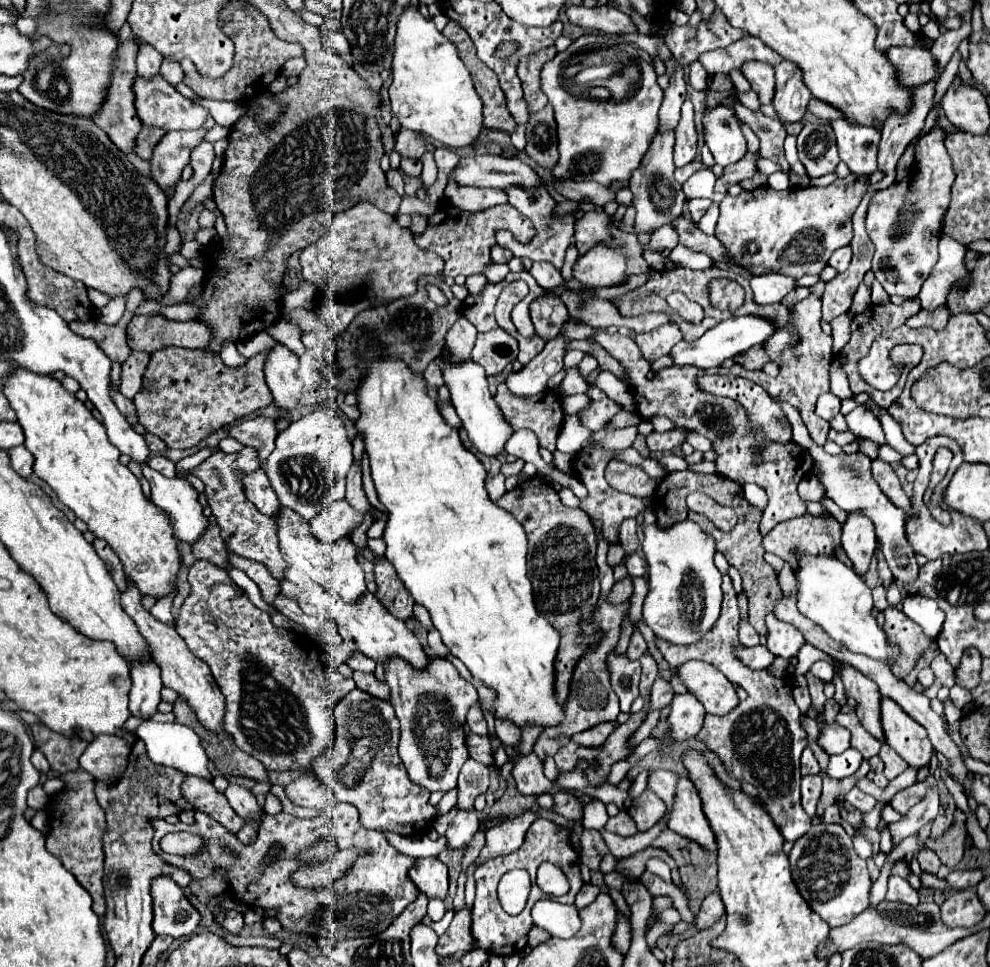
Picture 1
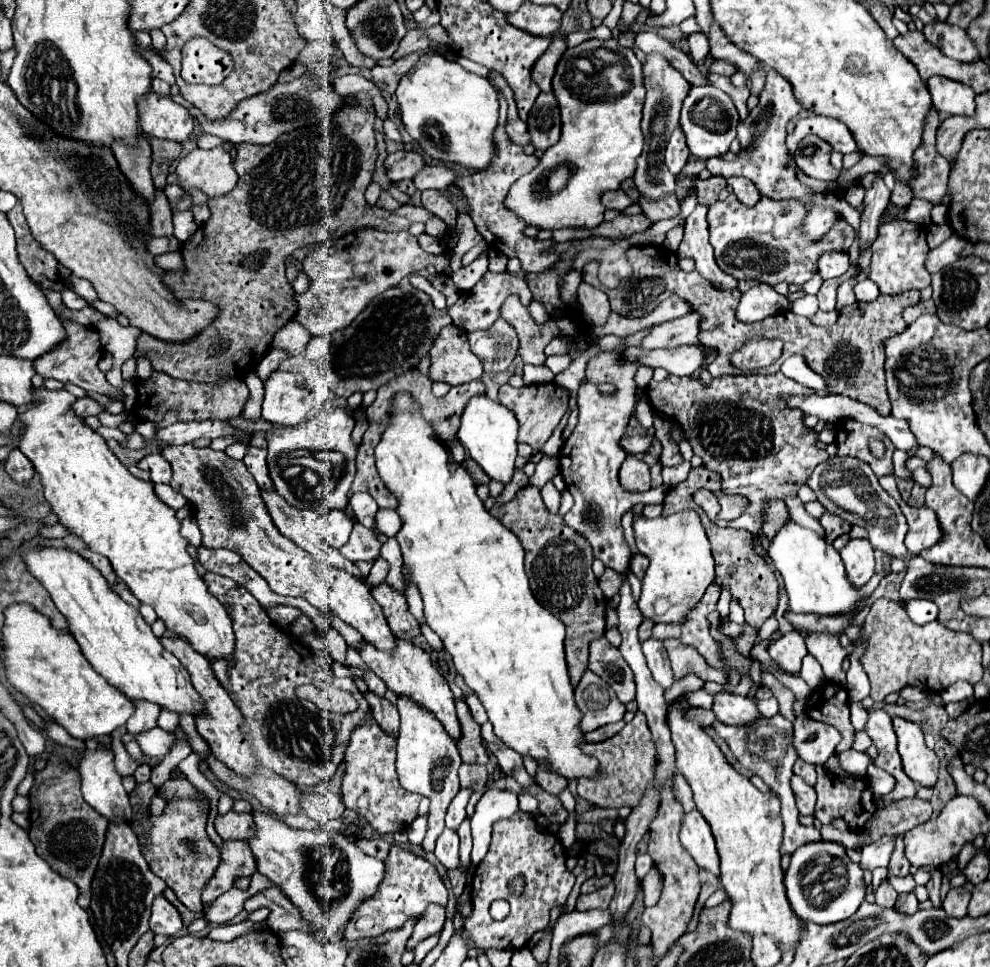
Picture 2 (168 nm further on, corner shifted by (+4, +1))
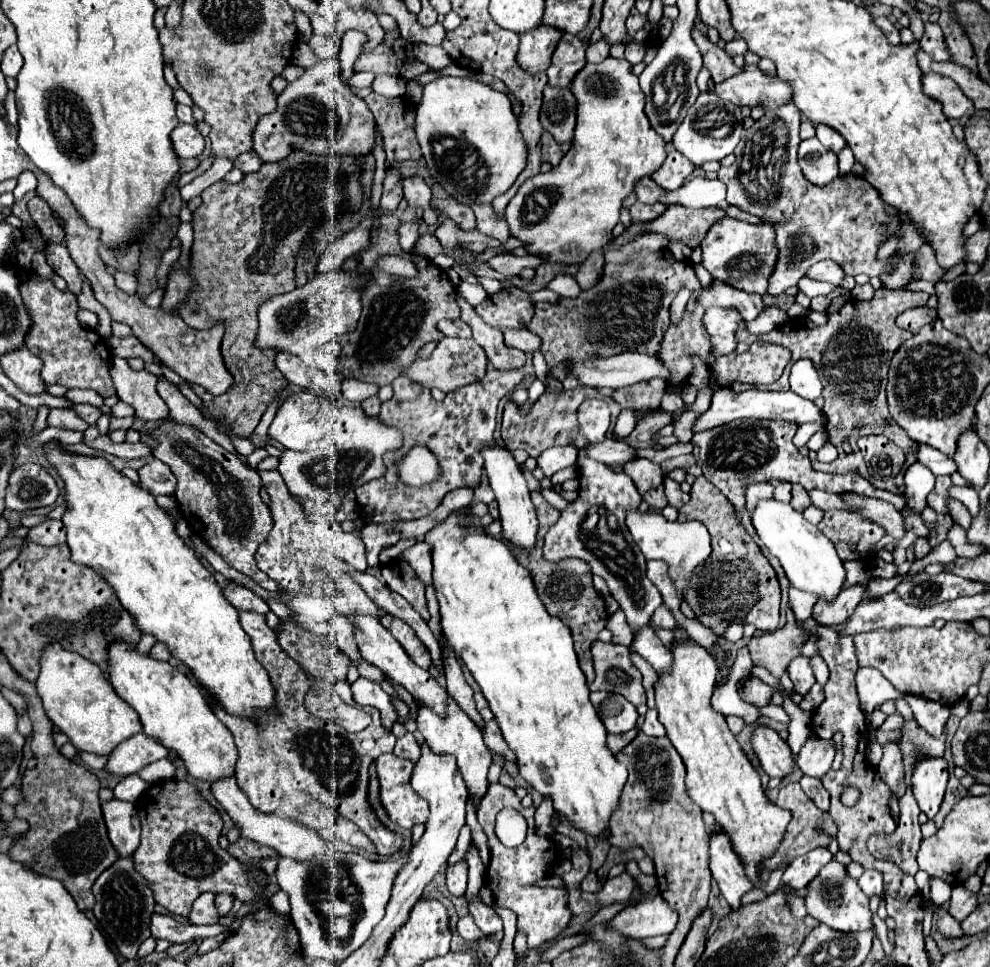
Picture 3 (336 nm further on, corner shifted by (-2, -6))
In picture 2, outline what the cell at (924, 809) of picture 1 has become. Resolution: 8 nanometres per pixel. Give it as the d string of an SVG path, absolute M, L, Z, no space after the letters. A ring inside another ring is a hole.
M882 836L876 842L872 842L872 844L862 848L860 866L868 868L868 870L874 870L878 866L886 868L892 850L894 850L894 836Z

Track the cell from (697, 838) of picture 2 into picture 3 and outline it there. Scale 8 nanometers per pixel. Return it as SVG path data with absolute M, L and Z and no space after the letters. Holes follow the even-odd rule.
M712 833L710 871L732 909L740 907L742 895L756 887L748 879L744 865L740 863L740 857L736 855L736 851L732 851L732 843L728 843L728 837L724 833Z

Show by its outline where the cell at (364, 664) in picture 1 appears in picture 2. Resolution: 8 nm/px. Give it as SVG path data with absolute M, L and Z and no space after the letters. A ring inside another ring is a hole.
M364 670L364 682L368 684L368 688L374 692L374 694L378 694L378 696L384 696L384 692L386 692L386 684L374 674L374 672L370 672L370 670Z

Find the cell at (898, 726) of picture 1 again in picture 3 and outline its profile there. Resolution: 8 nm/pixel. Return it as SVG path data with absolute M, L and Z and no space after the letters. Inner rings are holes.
M928 757L920 761L912 771L912 789L920 805L920 811L934 819L944 799L948 783L948 763L942 757Z

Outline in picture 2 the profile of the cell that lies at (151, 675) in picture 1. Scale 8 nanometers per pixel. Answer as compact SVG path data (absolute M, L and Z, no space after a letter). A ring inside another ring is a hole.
M136 700L134 702L136 710L134 714L130 716L130 720L126 722L126 728L130 734L138 734L142 730L148 730L148 728L154 728L156 726L156 718L160 714L160 708L158 704L150 704L146 700Z

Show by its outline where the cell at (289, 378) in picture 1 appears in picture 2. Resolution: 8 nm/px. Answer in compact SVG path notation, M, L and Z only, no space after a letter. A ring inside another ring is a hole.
M274 370L266 382L264 382L264 404L262 404L262 418L268 422L274 422L278 426L296 426L310 418L310 412L314 410L316 400L312 390L306 388L306 380L294 372L282 372Z

